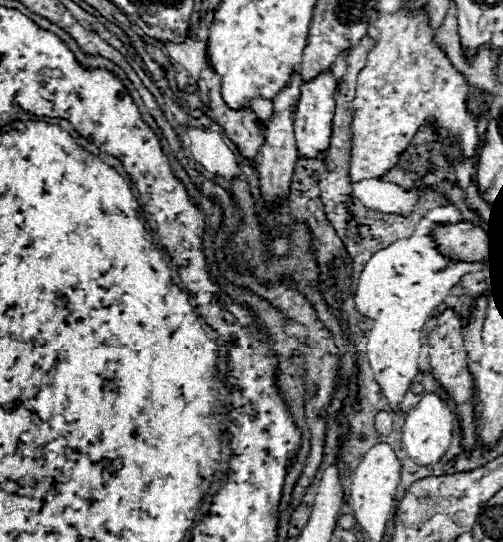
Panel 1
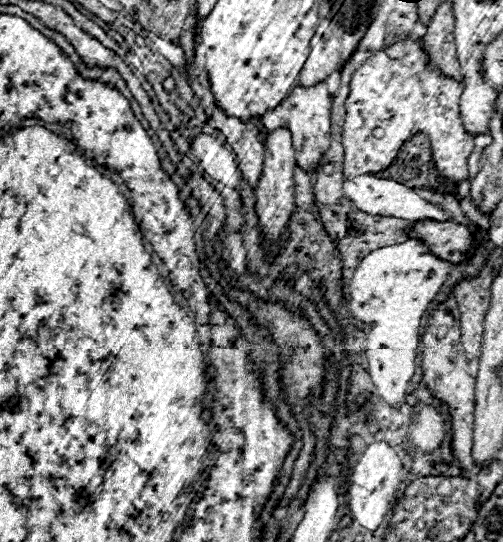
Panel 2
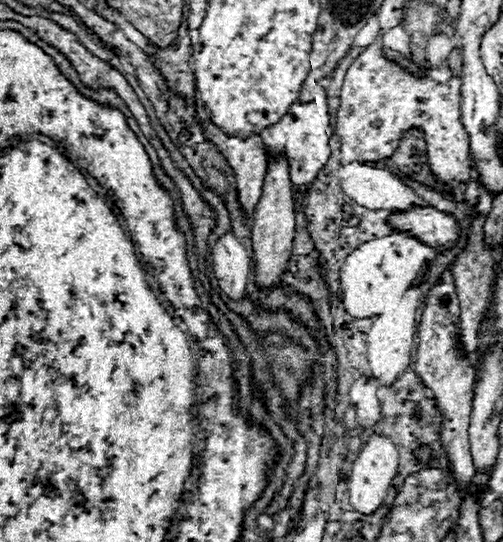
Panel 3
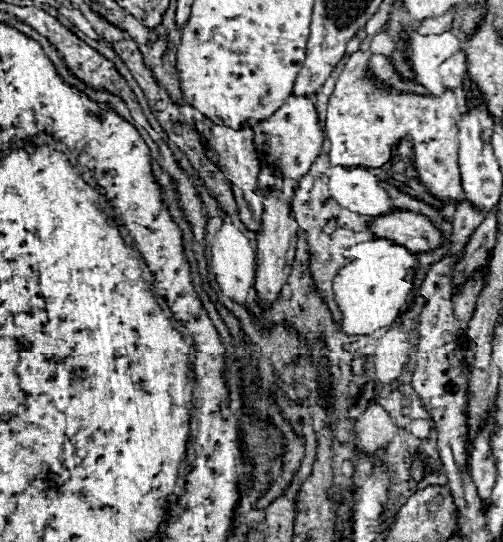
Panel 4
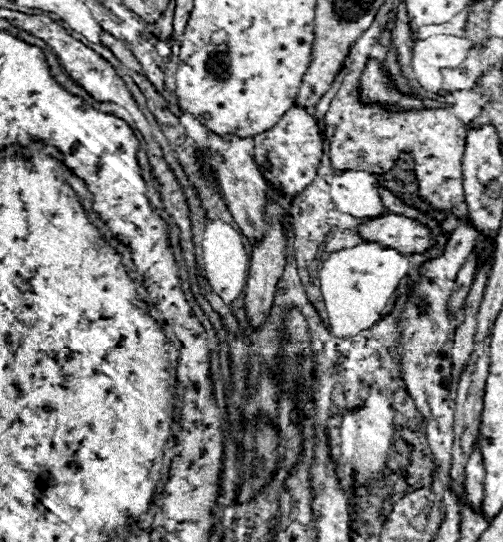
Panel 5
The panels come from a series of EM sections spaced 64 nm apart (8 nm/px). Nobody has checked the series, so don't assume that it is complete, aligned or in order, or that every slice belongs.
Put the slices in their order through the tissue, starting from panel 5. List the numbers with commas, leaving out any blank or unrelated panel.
5, 4, 3, 2, 1

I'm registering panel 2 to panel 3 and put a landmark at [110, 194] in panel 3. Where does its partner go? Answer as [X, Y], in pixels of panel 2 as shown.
[110, 185]

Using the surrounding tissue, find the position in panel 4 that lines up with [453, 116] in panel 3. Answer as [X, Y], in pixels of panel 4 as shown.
[448, 121]

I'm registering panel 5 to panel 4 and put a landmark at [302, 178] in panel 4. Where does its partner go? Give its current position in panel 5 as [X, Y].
[307, 182]

